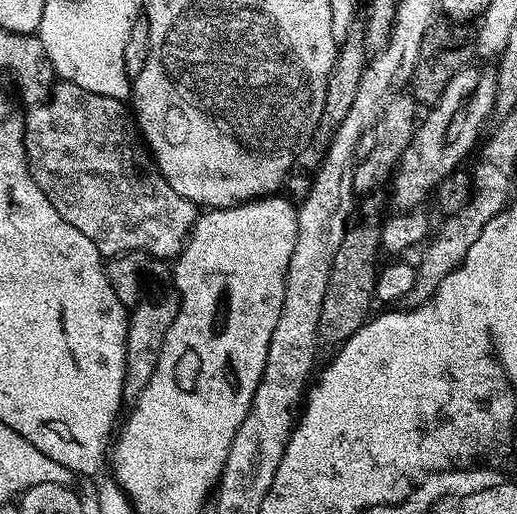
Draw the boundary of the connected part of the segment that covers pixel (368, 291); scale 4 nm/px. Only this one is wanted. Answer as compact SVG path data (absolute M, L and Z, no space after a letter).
M370 222L359 226L351 225L340 248L336 248L336 257L332 260L332 272L328 272L328 286L324 288L324 304L320 304L320 324L318 336L331 348L337 347L354 335L371 317L370 302L375 299L374 282L376 265L374 261L380 255L378 244L379 227Z

